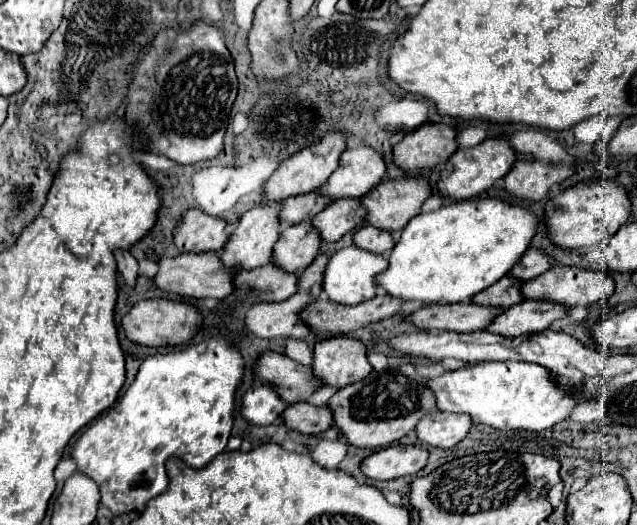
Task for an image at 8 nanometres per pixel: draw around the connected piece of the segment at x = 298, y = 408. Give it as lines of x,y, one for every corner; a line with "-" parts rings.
297,402
287,406
281,418
287,428
297,430
301,434
319,434
333,424
329,408
315,408
307,402

